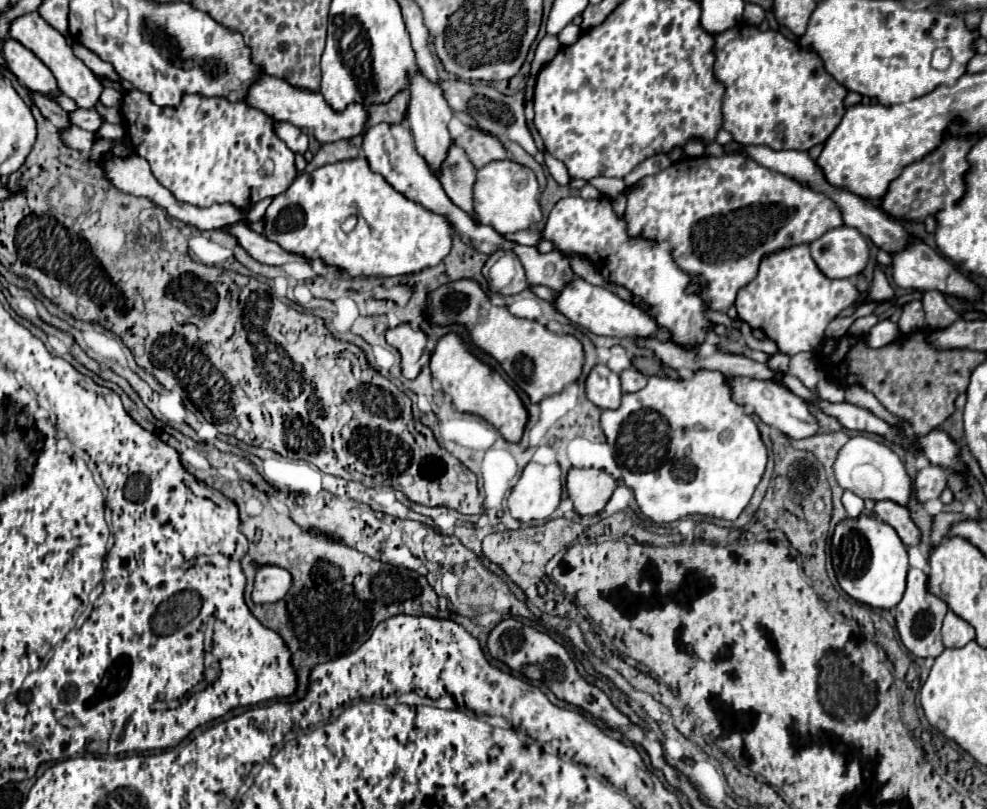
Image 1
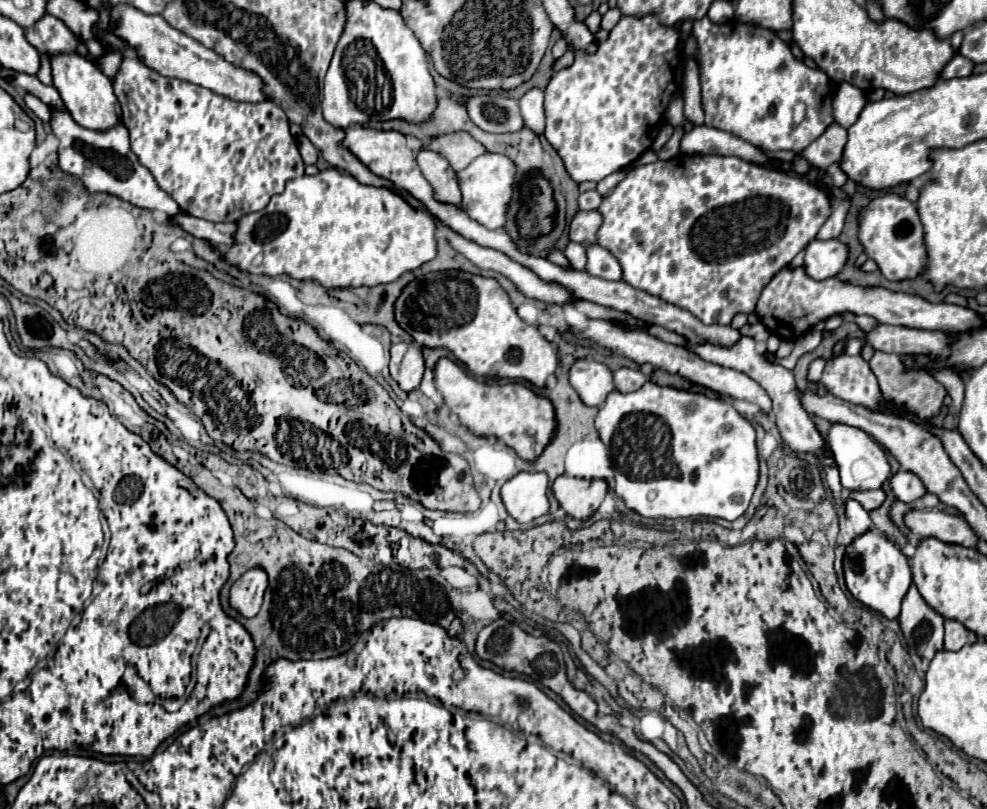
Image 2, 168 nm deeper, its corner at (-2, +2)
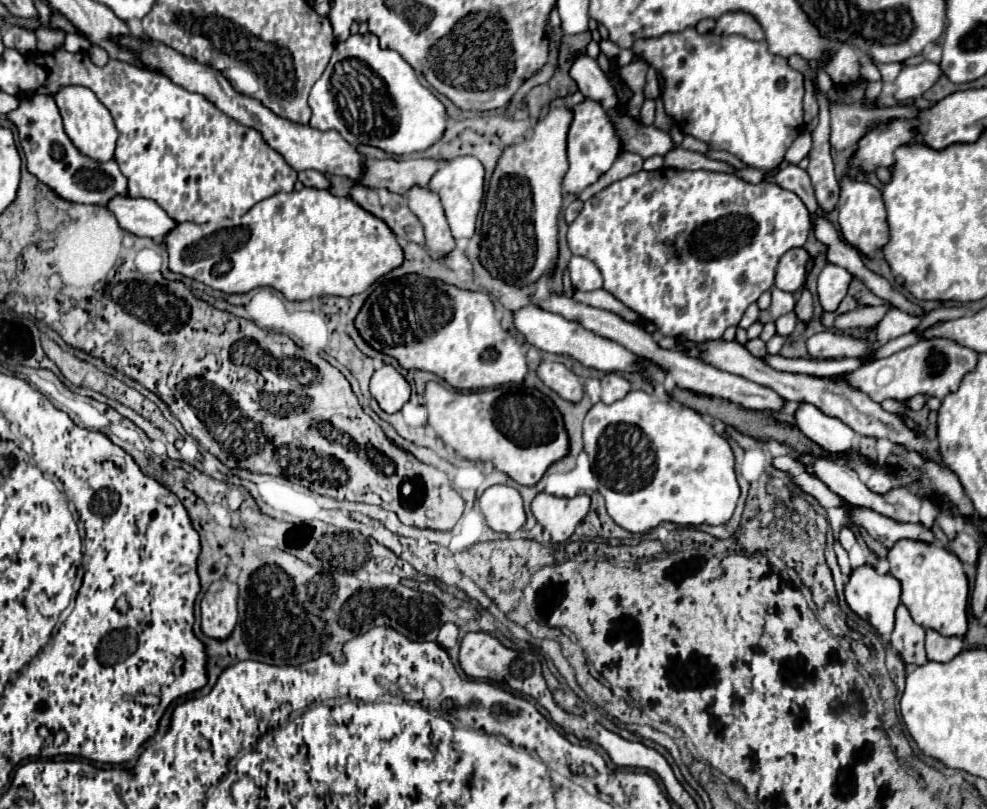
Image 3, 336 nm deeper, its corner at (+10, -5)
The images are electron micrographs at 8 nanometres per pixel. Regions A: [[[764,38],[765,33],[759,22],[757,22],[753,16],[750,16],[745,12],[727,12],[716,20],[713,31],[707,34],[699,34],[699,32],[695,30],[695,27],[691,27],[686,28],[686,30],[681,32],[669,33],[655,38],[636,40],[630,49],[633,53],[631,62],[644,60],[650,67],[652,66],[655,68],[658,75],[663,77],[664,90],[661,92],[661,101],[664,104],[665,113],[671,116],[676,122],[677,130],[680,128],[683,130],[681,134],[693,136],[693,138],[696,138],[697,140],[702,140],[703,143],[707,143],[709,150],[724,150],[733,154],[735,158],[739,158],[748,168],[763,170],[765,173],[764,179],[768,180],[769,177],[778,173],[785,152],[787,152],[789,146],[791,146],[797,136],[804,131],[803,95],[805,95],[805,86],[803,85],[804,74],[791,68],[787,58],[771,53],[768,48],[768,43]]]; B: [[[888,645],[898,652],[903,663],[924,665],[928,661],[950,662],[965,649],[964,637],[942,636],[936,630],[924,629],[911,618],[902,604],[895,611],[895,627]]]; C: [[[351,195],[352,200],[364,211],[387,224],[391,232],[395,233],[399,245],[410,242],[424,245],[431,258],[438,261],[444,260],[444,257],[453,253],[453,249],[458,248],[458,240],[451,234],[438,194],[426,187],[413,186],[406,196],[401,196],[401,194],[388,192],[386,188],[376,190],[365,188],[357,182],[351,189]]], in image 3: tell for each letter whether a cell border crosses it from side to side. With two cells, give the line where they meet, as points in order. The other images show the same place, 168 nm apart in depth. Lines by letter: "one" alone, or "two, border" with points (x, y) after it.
A: two, border (711, 32), (717, 34), (737, 34), (756, 40), (763, 39)
B: two, border (926, 629), (924, 651), (928, 660)
C: two, border (406, 196), (408, 208), (422, 226), (424, 244)

